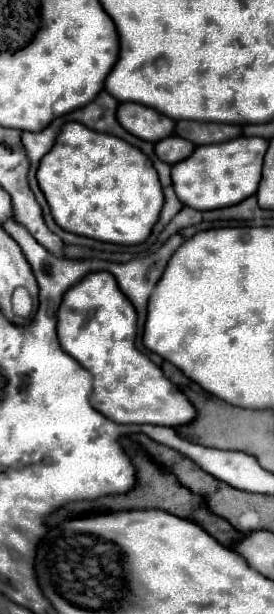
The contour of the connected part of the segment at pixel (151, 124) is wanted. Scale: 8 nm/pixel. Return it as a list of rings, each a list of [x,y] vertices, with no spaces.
[[[121,103],[117,109],[117,119],[131,135],[151,143],[175,133],[173,119],[139,103]]]

